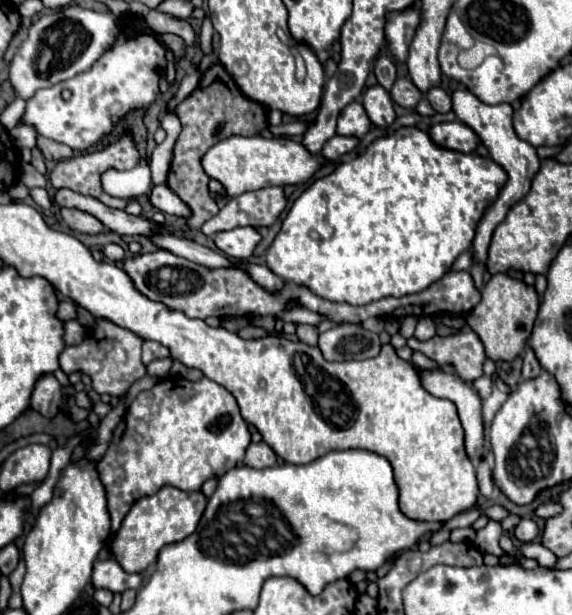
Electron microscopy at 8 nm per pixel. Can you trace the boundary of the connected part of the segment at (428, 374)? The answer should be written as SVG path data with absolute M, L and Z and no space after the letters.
M449 367L439 371L423 371L423 387L435 397L445 397L455 403L465 429L465 449L471 459L485 457L485 427L481 415L481 399L469 383L461 381Z

